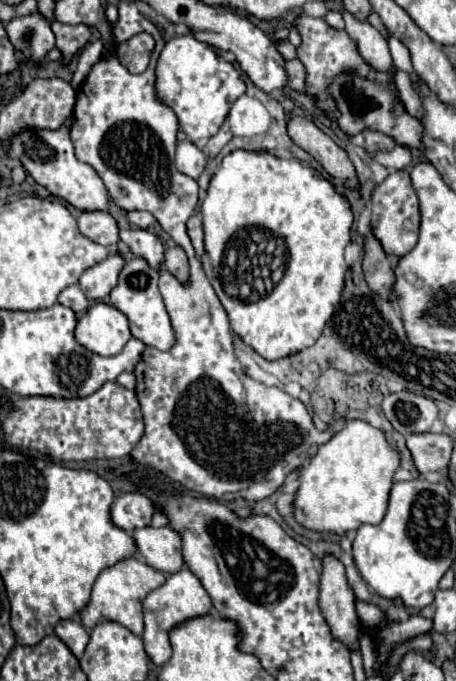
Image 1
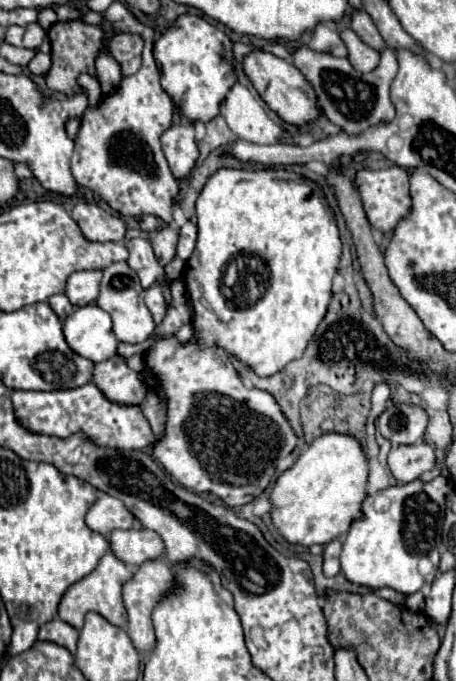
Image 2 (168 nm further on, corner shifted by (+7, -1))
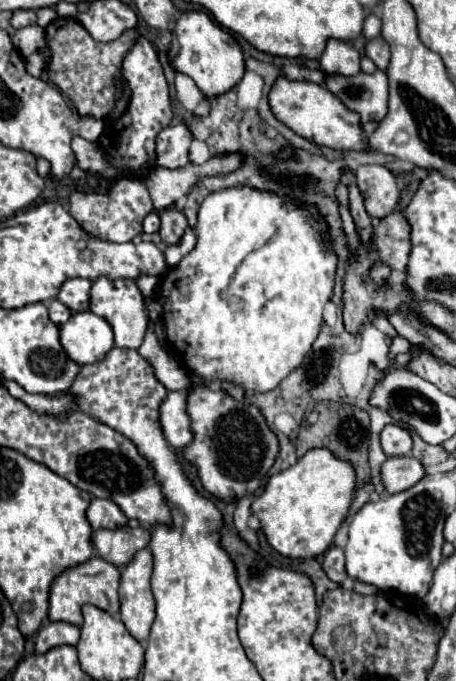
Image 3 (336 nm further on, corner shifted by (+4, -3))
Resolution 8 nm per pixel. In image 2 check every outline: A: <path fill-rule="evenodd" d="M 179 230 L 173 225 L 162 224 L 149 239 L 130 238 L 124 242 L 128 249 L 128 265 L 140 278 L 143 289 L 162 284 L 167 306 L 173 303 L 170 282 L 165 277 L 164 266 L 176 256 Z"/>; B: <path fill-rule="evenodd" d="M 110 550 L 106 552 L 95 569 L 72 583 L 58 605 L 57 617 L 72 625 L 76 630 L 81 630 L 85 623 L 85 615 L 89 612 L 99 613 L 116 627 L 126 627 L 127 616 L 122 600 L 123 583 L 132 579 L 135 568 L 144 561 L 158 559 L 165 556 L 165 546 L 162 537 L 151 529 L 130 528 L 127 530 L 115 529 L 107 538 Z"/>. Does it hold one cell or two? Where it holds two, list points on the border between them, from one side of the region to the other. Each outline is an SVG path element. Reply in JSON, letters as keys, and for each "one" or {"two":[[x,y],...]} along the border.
{"A":{"two":[[150,238],[149,243],[154,256],[163,266]]},"B":{"two":[[110,549],[121,560],[133,569]]}}

